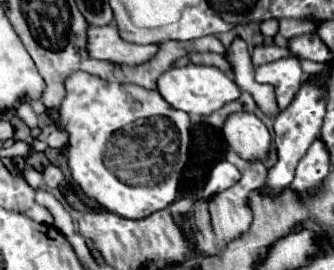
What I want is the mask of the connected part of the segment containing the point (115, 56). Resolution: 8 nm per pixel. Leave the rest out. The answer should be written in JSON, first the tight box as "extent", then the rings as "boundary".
{"extent":[88,26,158,66],"boundary":[[[90,26],[88,34],[90,42],[90,56],[98,60],[108,60],[114,64],[126,64],[126,66],[138,66],[148,60],[152,60],[158,52],[158,44],[132,44],[120,38],[118,26]]]}

